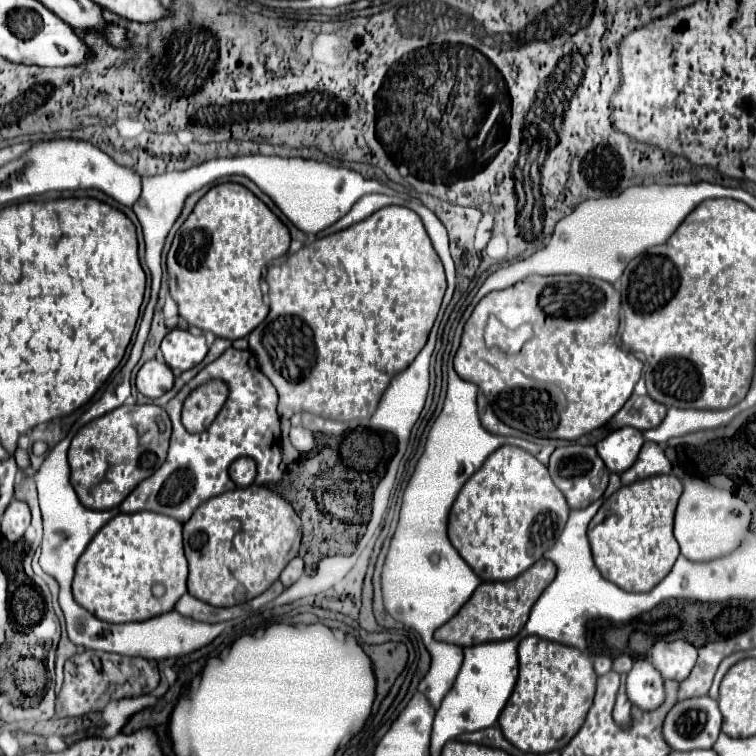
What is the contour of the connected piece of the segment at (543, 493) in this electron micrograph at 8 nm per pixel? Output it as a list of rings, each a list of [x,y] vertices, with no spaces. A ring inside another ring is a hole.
[[[503,445],[491,453],[481,469],[463,485],[449,511],[447,529],[453,547],[471,565],[477,577],[483,581],[509,581],[527,571],[537,559],[543,557],[547,549],[553,547],[567,523],[567,517],[569,507],[563,493],[559,493],[559,489],[553,485],[547,467],[525,449]]]

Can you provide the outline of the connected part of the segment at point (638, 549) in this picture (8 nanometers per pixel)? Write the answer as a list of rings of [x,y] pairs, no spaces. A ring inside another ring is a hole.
[[[653,475],[615,491],[589,523],[593,561],[601,575],[621,589],[639,593],[651,591],[673,567],[679,545],[673,537],[673,515],[683,485],[675,475]]]

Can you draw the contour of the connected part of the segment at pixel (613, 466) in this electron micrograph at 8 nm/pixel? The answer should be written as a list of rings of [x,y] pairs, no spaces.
[[[621,427],[611,431],[595,447],[611,473],[623,473],[639,455],[639,449],[643,447],[643,433],[635,427]]]

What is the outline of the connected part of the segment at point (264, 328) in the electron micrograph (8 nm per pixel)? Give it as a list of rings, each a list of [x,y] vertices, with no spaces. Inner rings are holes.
[[[383,207],[365,221],[359,221],[351,225],[349,229],[343,229],[335,235],[327,235],[323,239],[317,239],[313,245],[299,249],[295,255],[289,255],[281,265],[273,265],[267,269],[265,281],[269,285],[269,301],[271,309],[265,321],[251,331],[249,335],[249,349],[255,353],[257,363],[261,371],[271,379],[279,393],[279,415],[281,417],[291,417],[293,413],[309,411],[313,415],[321,415],[327,419],[337,419],[337,421],[351,421],[357,417],[371,417],[377,409],[377,403],[387,389],[389,381],[393,379],[395,373],[403,371],[423,349],[429,331],[437,319],[439,307],[443,293],[447,289],[445,275],[443,275],[443,265],[439,263],[439,257],[435,255],[435,249],[431,247],[431,241],[427,239],[427,233],[423,231],[423,223],[419,215],[407,207]]]

